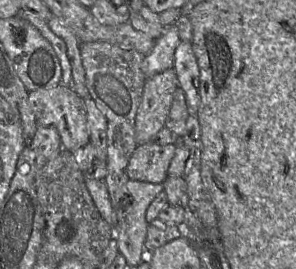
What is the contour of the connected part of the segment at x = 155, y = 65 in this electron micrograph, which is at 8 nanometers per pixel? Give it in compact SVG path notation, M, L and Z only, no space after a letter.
M175 24L165 29L142 62L141 69L146 79L174 68L175 50L181 41Z

